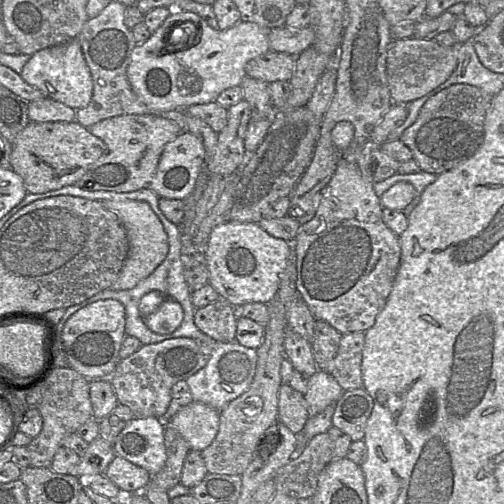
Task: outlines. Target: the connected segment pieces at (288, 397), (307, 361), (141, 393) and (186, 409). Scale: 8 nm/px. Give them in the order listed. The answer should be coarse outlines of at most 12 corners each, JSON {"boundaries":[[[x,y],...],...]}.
{"boundaries":[[[279,390],[279,421],[300,435],[310,418],[305,395]],[[289,330],[284,347],[295,370],[319,370],[311,342]],[[195,339],[143,345],[109,379],[136,418],[160,418],[173,386],[208,360]],[[197,401],[167,423],[191,450],[216,438],[220,411]]]}

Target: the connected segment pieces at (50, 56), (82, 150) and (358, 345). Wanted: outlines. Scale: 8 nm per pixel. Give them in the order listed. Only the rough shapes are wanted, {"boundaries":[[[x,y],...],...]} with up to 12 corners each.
{"boundaries":[[[78,36],[35,52],[20,76],[45,97],[87,107],[92,77]],[[77,121],[30,122],[10,164],[27,193],[75,185],[105,152]],[[365,332],[342,335],[327,371],[344,391],[363,387]]]}

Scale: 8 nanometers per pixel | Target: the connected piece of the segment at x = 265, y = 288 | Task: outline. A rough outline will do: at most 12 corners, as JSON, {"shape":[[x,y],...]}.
{"shape":[[226,221],[205,253],[233,307],[277,297],[293,242]]}

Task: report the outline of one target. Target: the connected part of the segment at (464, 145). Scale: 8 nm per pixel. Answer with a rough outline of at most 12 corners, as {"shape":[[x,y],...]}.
{"shape":[[469,84],[430,97],[399,138],[439,175],[484,138],[492,97]]}

